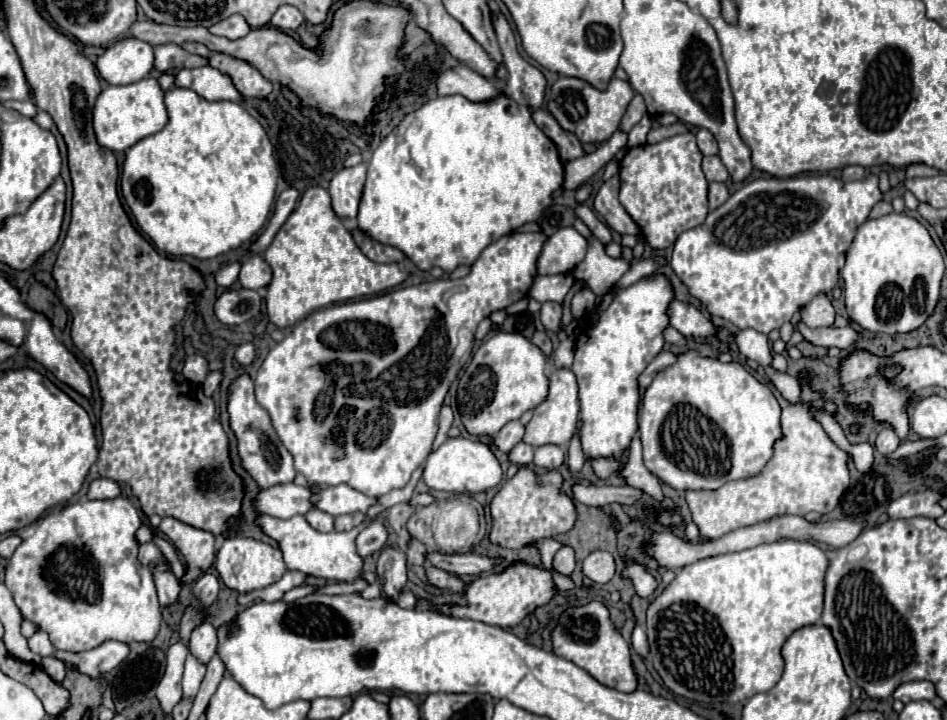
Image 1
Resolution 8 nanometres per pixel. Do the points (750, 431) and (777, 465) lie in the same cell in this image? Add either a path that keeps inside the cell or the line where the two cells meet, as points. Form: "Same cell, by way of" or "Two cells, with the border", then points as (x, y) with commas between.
Two cells, with the border (695, 490), (715, 490), (728, 482), (741, 480), (761, 472), (766, 462), (772, 457), (774, 442), (781, 436), (781, 409)

